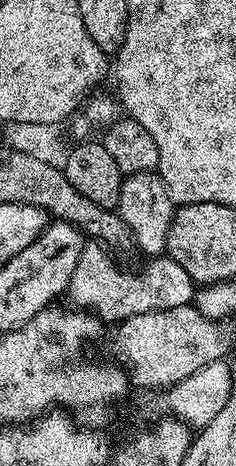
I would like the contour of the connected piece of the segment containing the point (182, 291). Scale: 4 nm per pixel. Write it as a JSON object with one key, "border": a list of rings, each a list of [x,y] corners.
{"border":[[[87,242],[79,254],[79,262],[75,266],[75,274],[71,274],[71,282],[67,296],[74,300],[76,307],[88,310],[102,322],[120,322],[135,314],[147,314],[155,310],[171,310],[175,306],[190,303],[195,296],[193,279],[168,254],[152,257],[149,265],[138,276],[124,272],[109,256],[100,243]]]}

